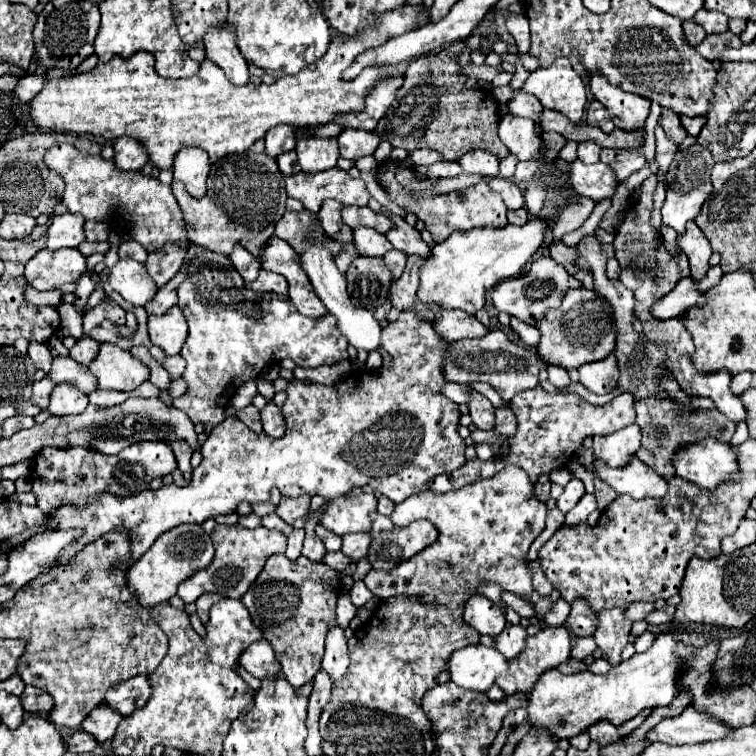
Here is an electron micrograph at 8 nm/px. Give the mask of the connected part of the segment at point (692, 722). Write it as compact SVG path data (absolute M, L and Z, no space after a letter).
M687 707L679 717L663 719L653 729L647 731L647 741L663 741L669 745L693 745L693 743L705 743L727 737L727 733L733 729L727 729L727 725L717 723L709 715L703 715L695 711L693 707Z

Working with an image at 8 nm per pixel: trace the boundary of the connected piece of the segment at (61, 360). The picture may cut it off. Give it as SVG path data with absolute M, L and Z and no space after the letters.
M55 357L53 359L53 369L51 369L49 377L55 383L67 383L67 385L71 385L71 387L83 391L85 395L97 391L97 379L95 379L95 375L87 367L75 363L71 357Z

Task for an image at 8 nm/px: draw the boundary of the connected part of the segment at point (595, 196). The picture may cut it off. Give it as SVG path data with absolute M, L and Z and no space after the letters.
M575 159L571 163L569 183L575 193L579 191L579 195L589 197L595 203L599 203L601 199L613 197L617 185L619 185L609 165L605 165L601 161L595 165L585 165L579 159Z

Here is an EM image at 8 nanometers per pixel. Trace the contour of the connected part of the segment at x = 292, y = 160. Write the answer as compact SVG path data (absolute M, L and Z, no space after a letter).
M289 151L285 153L283 157L277 157L277 163L279 163L279 169L283 175L295 175L299 171L299 163L297 163L297 153L295 151Z

